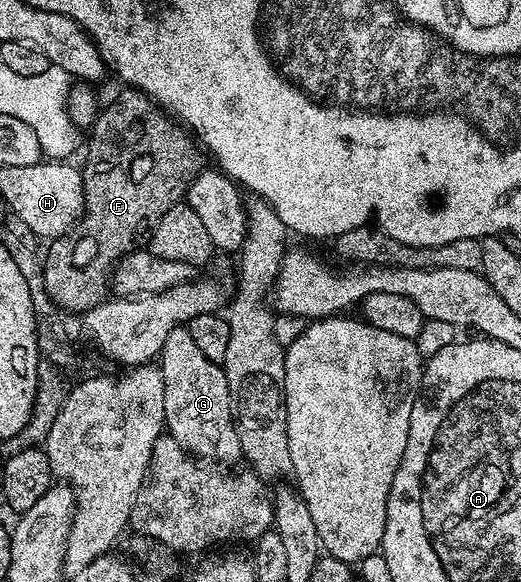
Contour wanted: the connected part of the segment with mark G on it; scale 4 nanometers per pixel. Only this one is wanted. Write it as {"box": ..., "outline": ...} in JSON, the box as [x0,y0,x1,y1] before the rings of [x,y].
{"box":[160,325,243,465],"outline":[[[183,325],[168,333],[162,346],[160,366],[164,377],[165,430],[186,452],[199,460],[214,465],[239,462],[243,458],[241,443],[223,364],[208,361],[196,341],[192,341],[189,326]]]}

